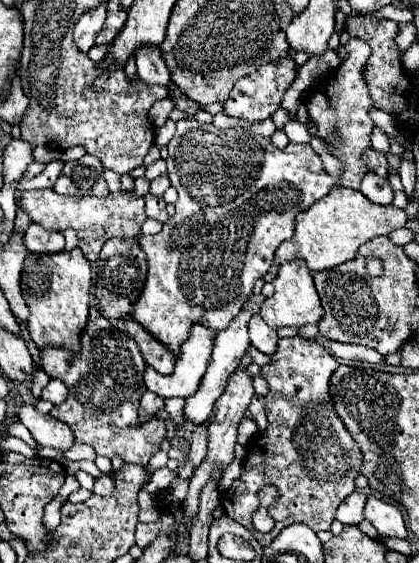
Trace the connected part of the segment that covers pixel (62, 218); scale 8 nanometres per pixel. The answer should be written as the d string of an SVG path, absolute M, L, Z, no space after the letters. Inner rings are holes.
M40 189L40 191L24 191L22 209L28 213L28 217L42 225L48 231L66 231L74 229L80 239L80 249L88 261L96 261L100 255L102 245L112 237L136 237L140 233L140 221L146 219L144 215L144 199L136 197L134 193L110 193L106 199L92 199L92 197L62 197L54 193L52 189Z

